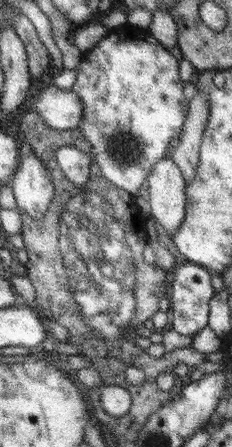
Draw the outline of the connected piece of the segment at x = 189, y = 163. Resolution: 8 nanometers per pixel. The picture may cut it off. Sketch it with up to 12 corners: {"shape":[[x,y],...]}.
{"shape":[[198,93],[171,159],[186,187],[196,178],[208,95]]}

